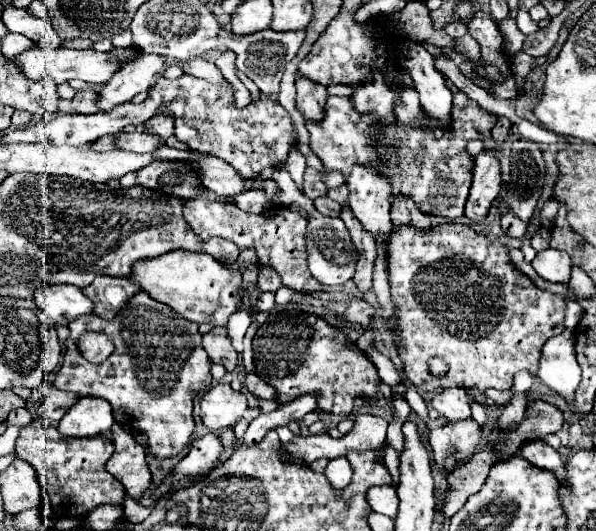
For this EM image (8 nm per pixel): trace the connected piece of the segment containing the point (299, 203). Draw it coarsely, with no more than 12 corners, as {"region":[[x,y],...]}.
{"region":[[290,173],[272,179],[308,221],[308,269],[322,285],[354,277],[360,253],[342,219],[308,203]]}

